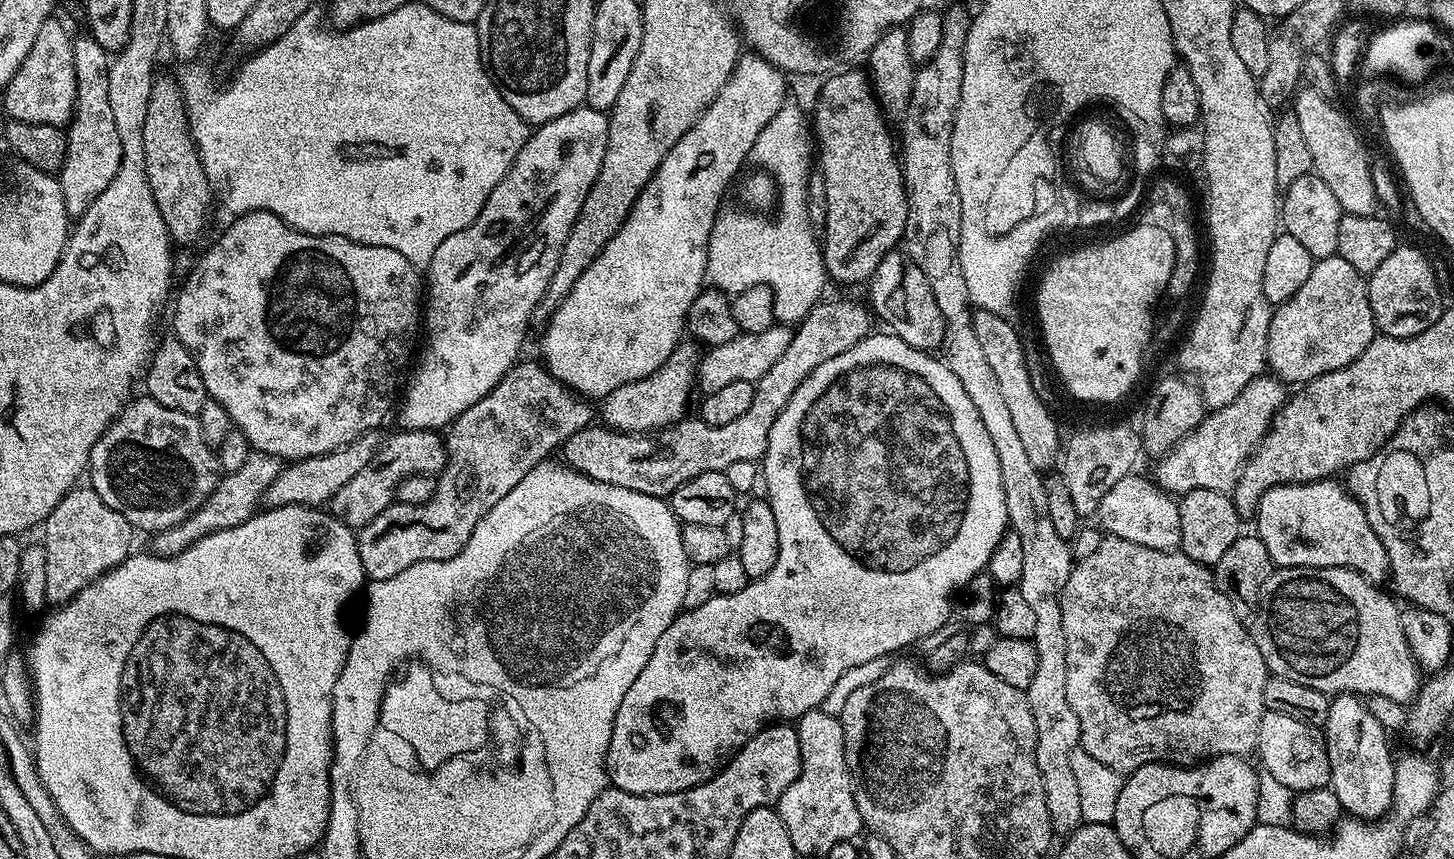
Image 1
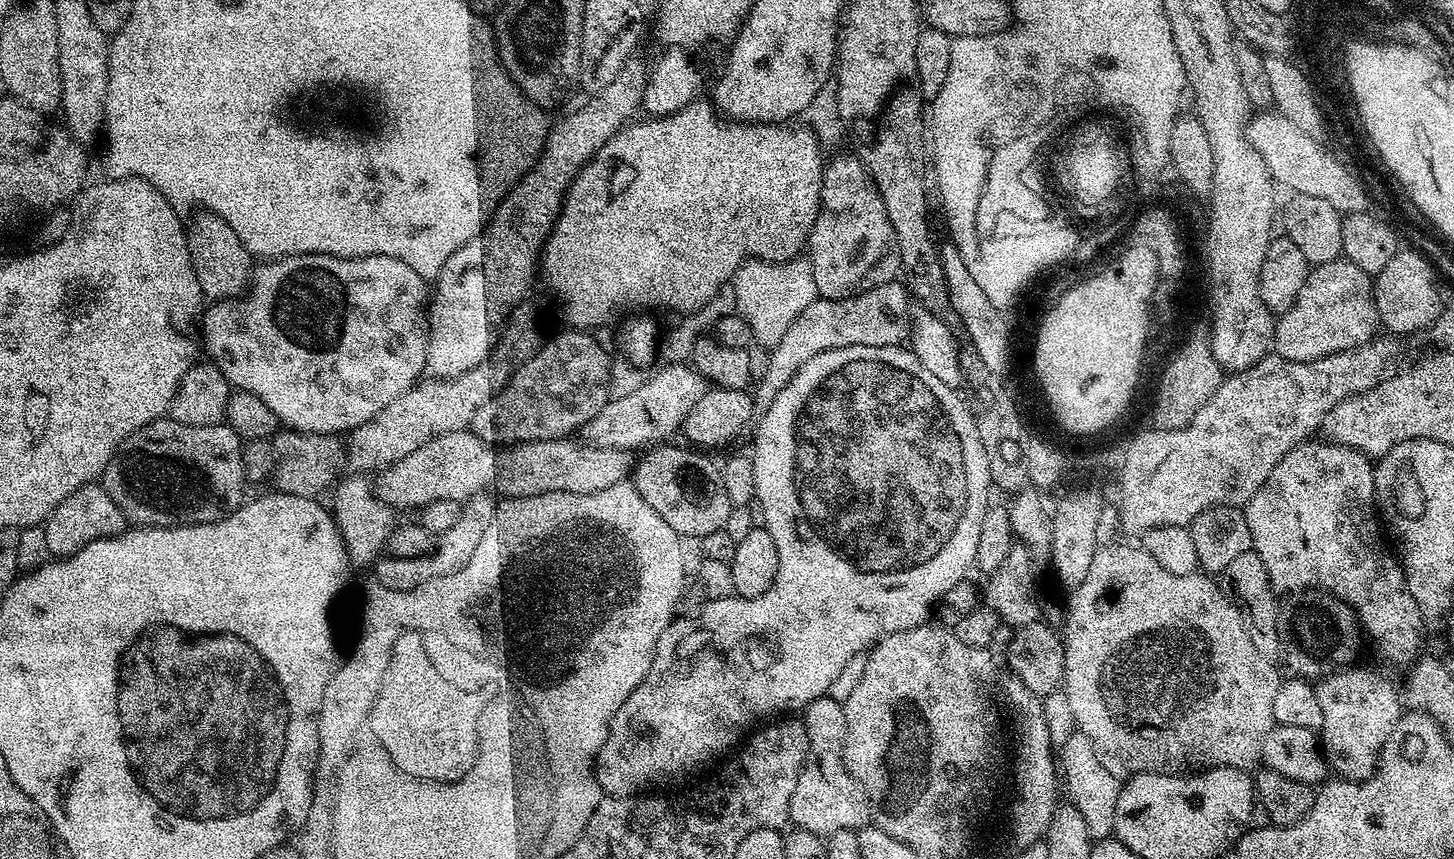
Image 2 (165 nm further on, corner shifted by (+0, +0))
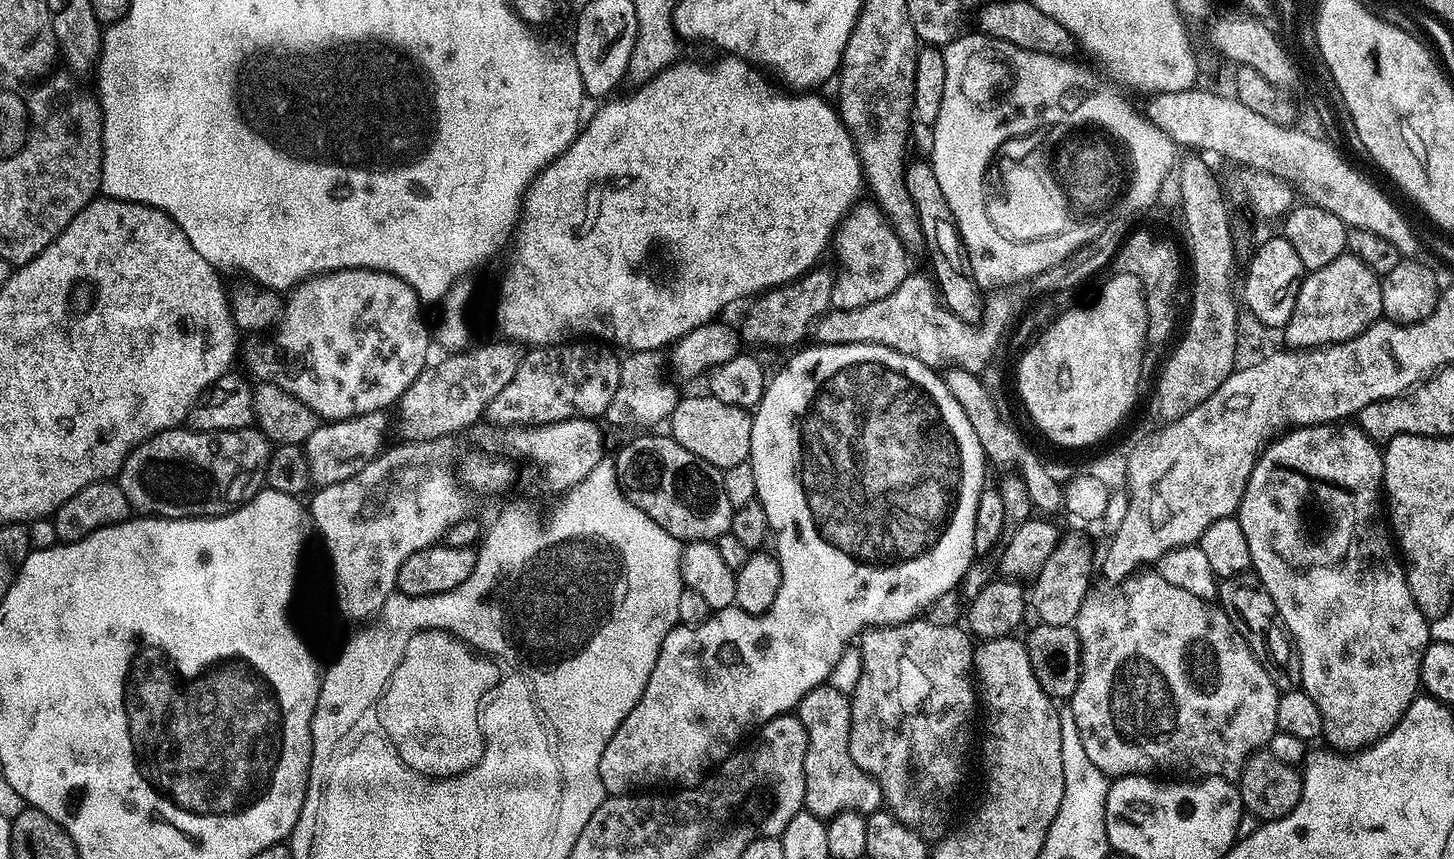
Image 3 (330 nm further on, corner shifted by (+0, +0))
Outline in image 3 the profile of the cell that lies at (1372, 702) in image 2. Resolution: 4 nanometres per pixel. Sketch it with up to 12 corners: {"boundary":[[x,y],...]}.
{"boundary":[[1352,422],[1260,453],[1238,509],[1323,739],[1394,730],[1430,621]]}

